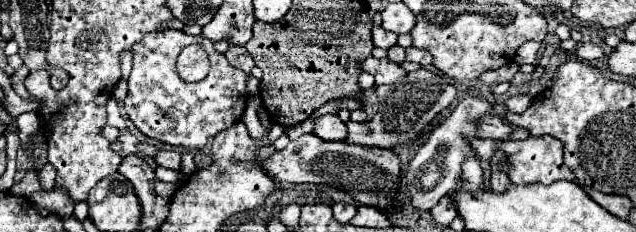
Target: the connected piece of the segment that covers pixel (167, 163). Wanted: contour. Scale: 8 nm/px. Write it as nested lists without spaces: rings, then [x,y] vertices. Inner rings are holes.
[[[160,151],[154,161],[156,161],[156,165],[162,165],[162,167],[168,167],[168,169],[174,169],[174,171],[180,171],[182,155],[178,151]]]

